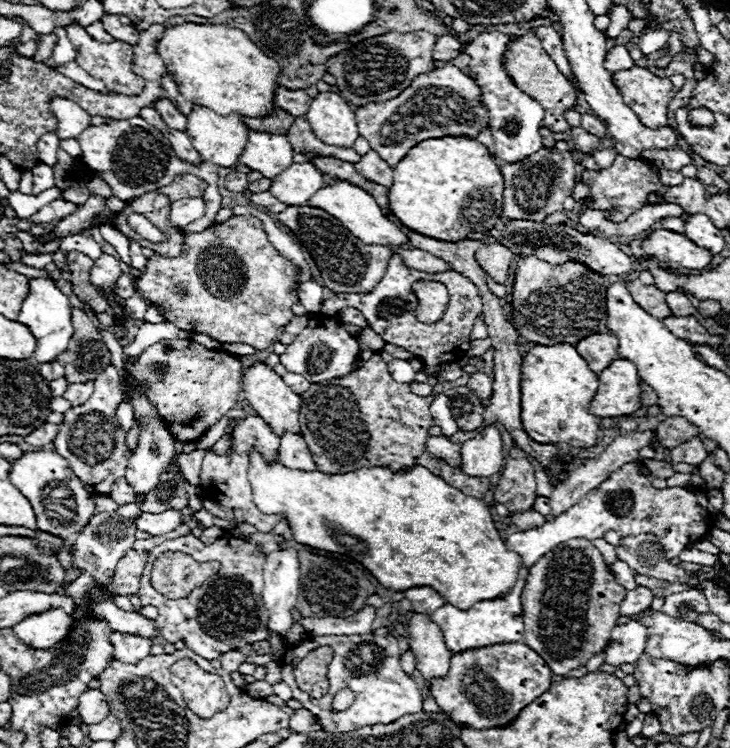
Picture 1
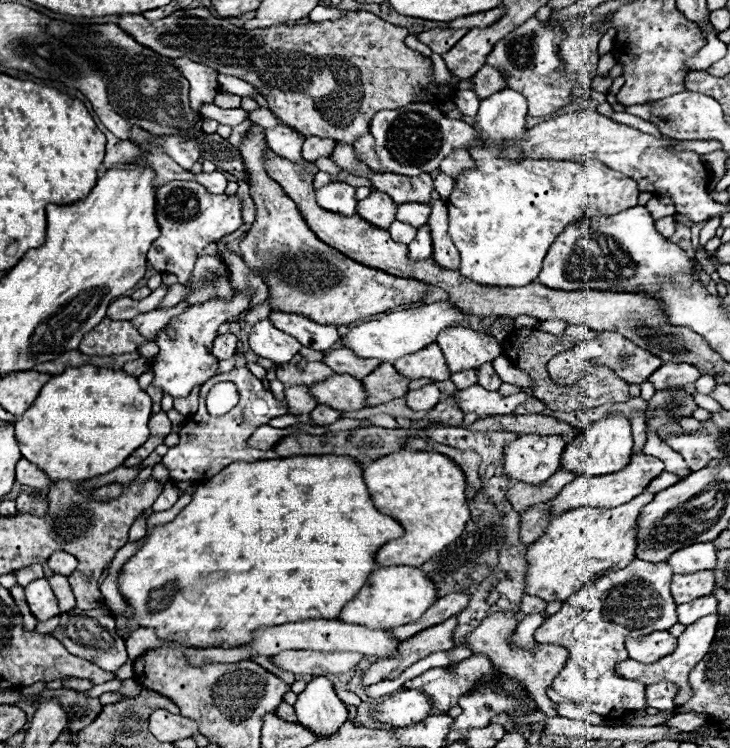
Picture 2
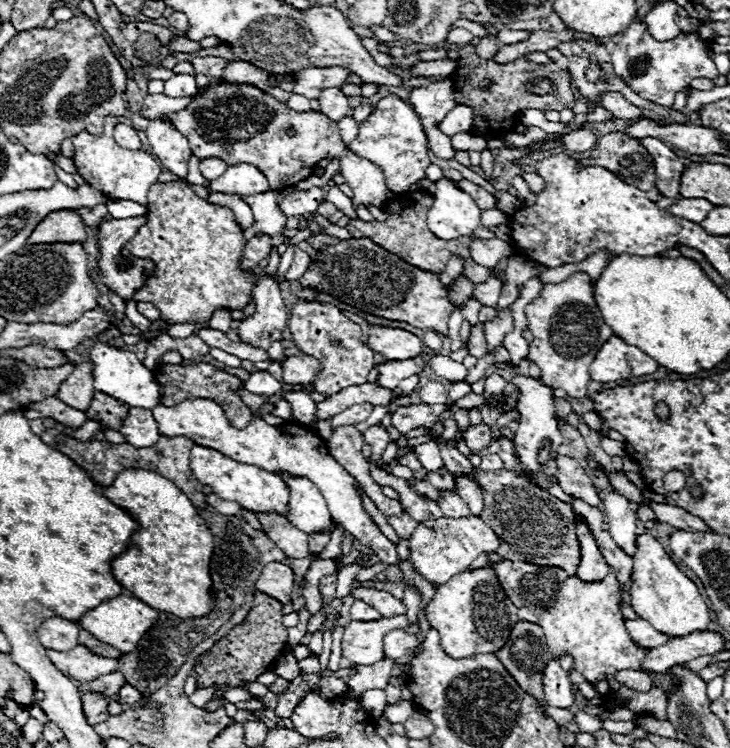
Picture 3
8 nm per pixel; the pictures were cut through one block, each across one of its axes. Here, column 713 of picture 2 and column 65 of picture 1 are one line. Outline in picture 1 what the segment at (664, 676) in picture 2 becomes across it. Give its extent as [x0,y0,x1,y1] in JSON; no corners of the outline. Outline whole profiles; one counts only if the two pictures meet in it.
[12,612,74,650]

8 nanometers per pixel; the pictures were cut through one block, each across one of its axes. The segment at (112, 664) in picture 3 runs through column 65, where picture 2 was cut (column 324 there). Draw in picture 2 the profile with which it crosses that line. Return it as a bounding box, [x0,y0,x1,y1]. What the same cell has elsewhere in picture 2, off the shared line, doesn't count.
[272,650,360,674]

